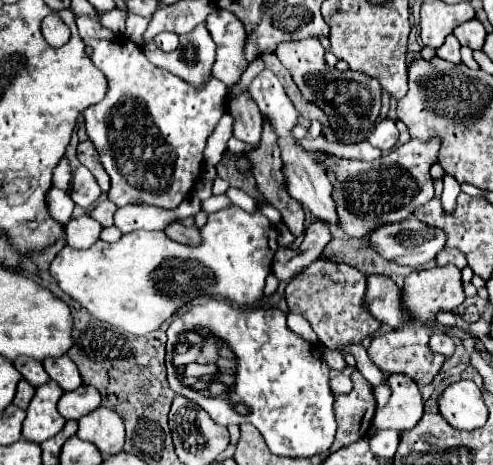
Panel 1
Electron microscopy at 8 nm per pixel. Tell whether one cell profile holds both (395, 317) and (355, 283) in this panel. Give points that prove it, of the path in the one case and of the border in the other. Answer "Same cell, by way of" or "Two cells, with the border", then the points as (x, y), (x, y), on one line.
Two cells, with the border (366, 276), (367, 293), (364, 295), (364, 299), (367, 303), (368, 311), (371, 311), (371, 314), (384, 325)

